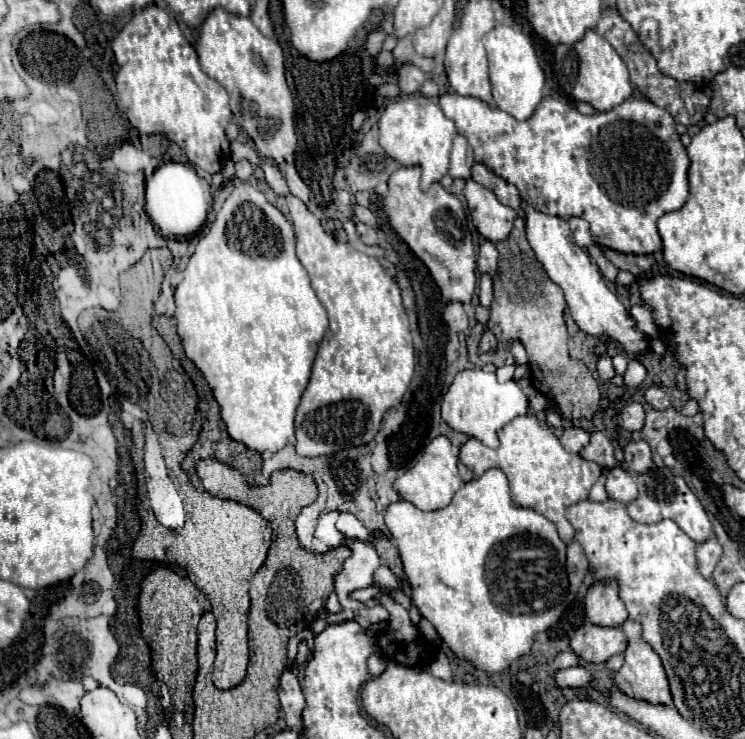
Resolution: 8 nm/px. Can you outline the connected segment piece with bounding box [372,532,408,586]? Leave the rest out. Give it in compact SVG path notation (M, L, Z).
M380 532L380 534L374 534L372 544L376 544L376 550L378 550L382 562L396 574L396 578L398 578L404 586L408 586L406 574L404 574L404 570L402 570L402 560L400 560L400 554L398 554L398 548L396 548L396 546L386 538L386 534L382 534L382 532Z

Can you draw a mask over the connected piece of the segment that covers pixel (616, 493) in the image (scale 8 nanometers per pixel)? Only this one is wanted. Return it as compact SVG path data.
M616 466L608 474L606 492L612 500L632 502L632 500L636 500L636 482L628 470L624 470L622 466Z

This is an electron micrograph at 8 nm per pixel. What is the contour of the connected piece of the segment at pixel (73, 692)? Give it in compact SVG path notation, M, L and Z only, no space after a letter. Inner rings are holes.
M52 678L46 686L30 686L20 692L24 704L54 704L62 706L66 712L78 712L80 698L86 694L82 682L74 680L56 680Z

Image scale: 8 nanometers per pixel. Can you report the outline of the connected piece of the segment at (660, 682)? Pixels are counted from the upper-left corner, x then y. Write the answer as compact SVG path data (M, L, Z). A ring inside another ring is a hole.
M626 620L622 624L622 630L624 634L628 636L628 648L624 652L626 660L624 660L624 666L616 672L614 676L614 684L616 688L620 688L624 694L628 696L634 696L634 698L644 698L648 702L654 702L654 704L672 704L672 696L670 696L670 688L668 688L668 678L666 678L666 672L662 668L662 662L660 662L660 656L652 650L650 644L646 644L642 638L640 638L640 624L634 622L634 620Z

